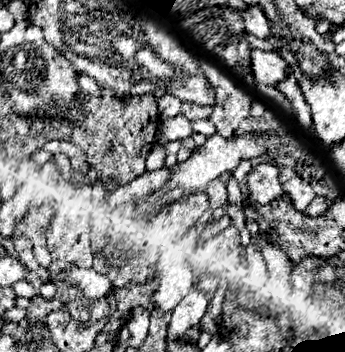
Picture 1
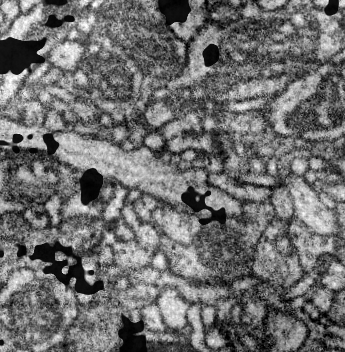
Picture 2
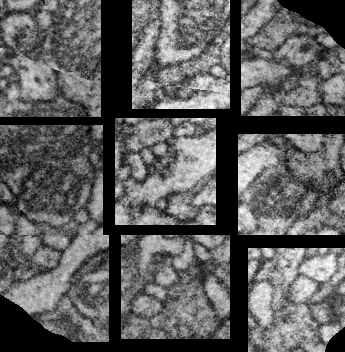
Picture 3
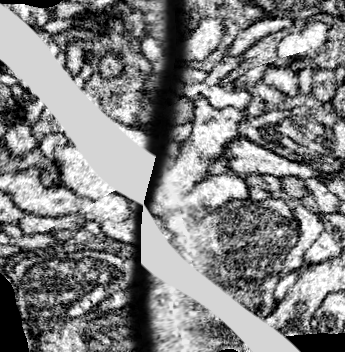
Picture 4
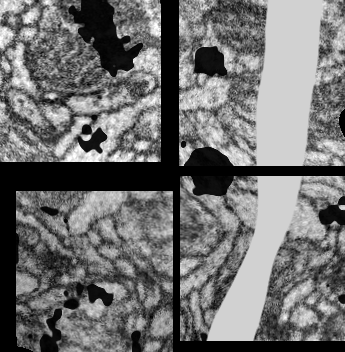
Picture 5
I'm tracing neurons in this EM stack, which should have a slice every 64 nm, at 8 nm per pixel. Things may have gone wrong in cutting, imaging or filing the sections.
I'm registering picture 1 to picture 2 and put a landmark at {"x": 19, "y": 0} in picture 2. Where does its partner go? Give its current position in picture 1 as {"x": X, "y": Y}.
{"x": 329, "y": 15}

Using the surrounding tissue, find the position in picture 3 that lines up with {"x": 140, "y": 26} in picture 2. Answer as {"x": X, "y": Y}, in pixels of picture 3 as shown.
{"x": 26, "y": 135}

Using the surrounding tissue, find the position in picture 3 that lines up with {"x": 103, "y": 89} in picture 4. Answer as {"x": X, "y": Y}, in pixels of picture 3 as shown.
{"x": 326, "y": 174}

